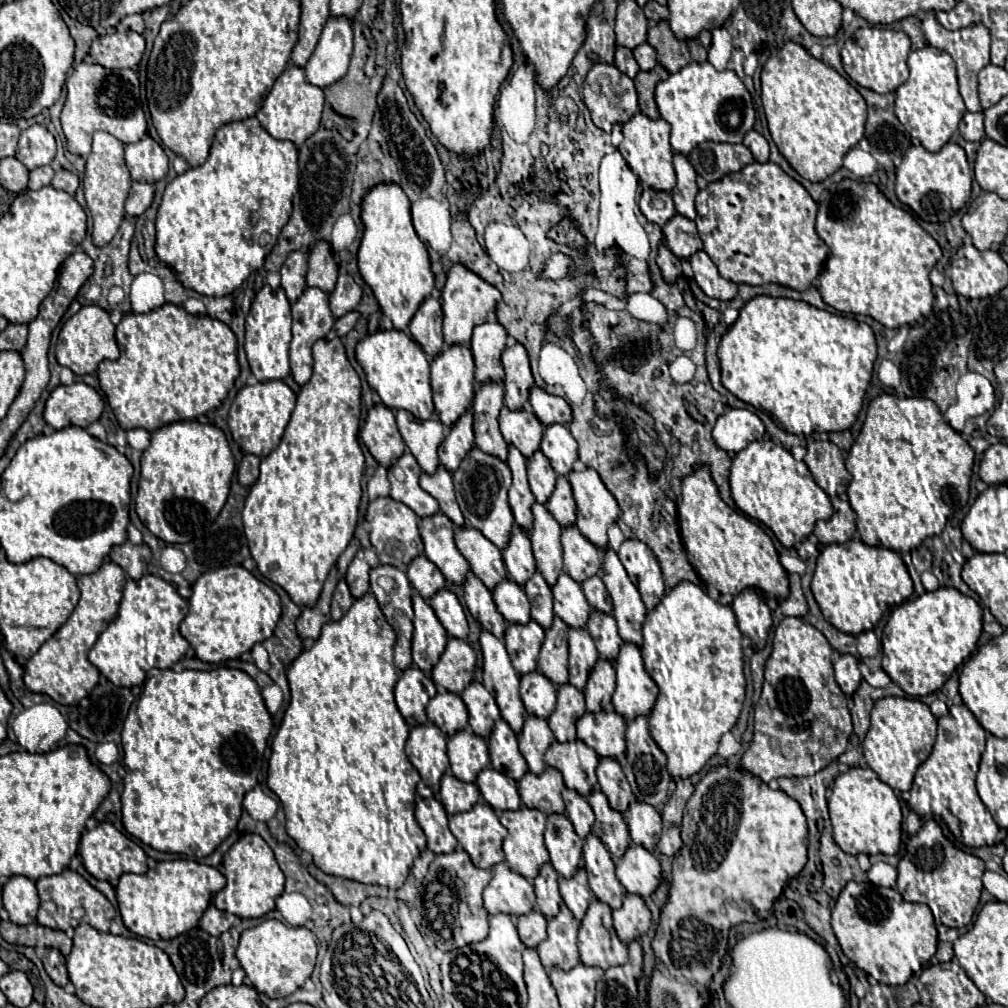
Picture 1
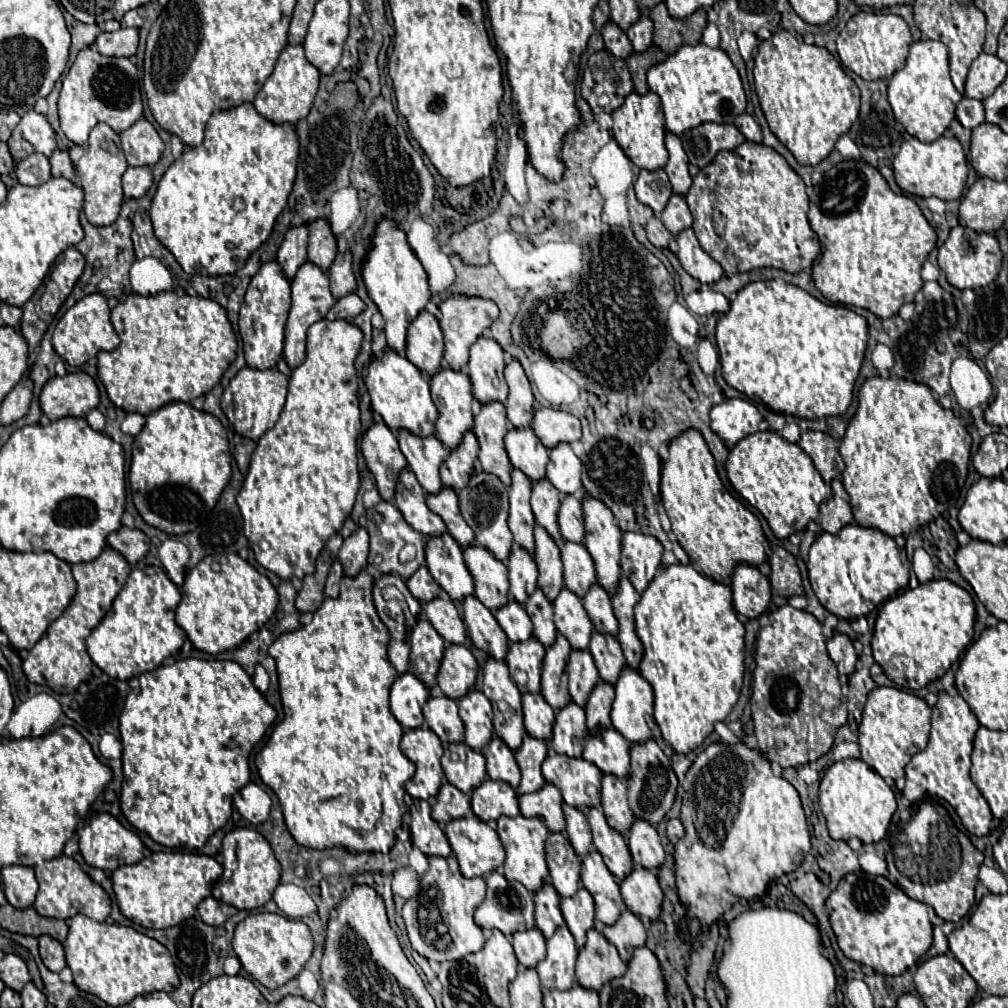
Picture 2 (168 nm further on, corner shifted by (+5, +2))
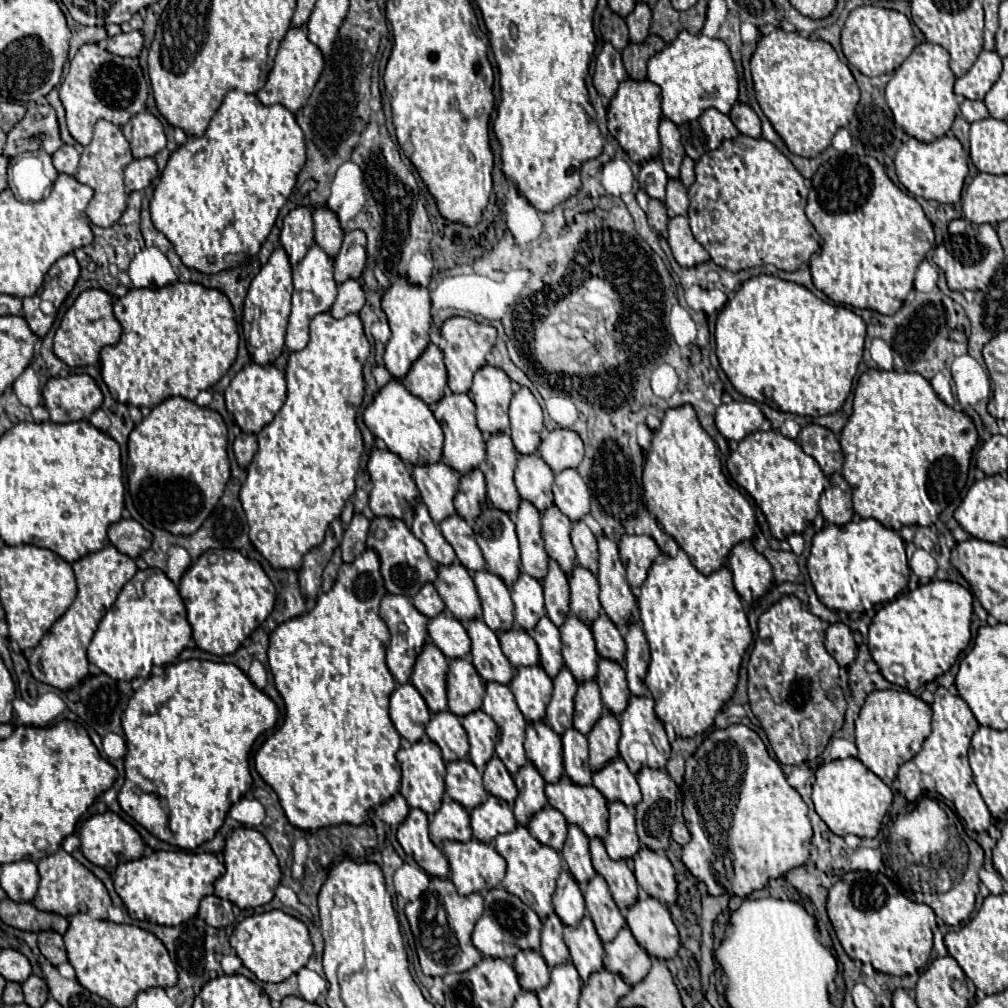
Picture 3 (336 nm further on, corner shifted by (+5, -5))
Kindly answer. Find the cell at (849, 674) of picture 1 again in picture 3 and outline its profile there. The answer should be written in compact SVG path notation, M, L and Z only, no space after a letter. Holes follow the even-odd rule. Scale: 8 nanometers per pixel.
M837 622L837 624L831 624L827 628L827 638L825 638L825 648L827 652L837 660L839 666L847 668L855 662L855 656L857 656L857 644L851 636L851 630Z

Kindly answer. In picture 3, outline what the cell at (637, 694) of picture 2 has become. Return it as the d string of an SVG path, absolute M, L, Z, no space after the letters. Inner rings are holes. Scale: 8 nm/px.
M631 696L627 708L619 714L619 724L621 724L619 754L623 756L633 774L637 774L641 766L665 768L671 752L665 728L663 724L659 724L659 720L655 720L653 706L655 706L653 698ZM631 742L639 742L645 746L647 758L643 762L635 762L629 758L627 748Z

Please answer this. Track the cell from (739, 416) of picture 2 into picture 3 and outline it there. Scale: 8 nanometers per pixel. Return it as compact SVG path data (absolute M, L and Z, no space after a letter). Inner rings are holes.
M729 402L721 404L715 412L715 426L729 442L741 442L747 434L761 428L765 416L755 402Z

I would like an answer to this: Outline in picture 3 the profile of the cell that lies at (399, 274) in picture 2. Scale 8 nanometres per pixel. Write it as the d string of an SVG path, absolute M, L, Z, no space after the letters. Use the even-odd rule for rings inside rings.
M397 274L395 282L387 288L387 292L381 298L381 308L387 314L389 326L391 326L391 338L385 346L383 362L389 368L393 376L399 376L399 380L405 378L411 364L419 358L419 354L429 344L429 326L431 326L431 300L429 290L425 286L411 284L407 276Z

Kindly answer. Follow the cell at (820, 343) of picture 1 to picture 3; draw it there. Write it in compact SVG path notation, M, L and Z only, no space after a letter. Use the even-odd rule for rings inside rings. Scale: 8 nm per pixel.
M761 274L743 282L723 306L715 324L715 341L719 364L739 394L761 404L771 402L781 412L827 416L839 412L851 392L863 356L865 322L849 308L823 302L795 282Z

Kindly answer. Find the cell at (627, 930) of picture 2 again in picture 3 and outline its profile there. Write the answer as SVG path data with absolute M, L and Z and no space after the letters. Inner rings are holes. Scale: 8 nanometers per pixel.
M625 926L619 930L617 938L603 944L605 948L605 968L623 976L629 986L643 980L651 968L651 956L633 938L631 930Z

